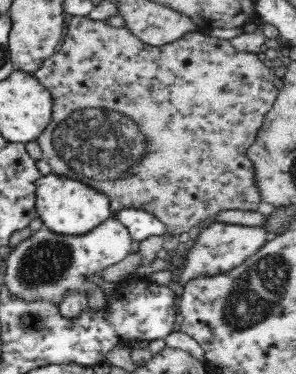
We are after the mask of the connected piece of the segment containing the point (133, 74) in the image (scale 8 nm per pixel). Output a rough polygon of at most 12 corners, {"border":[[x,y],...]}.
{"border":[[71,17],[34,77],[57,176],[171,234],[257,211],[279,89],[205,30]]}

